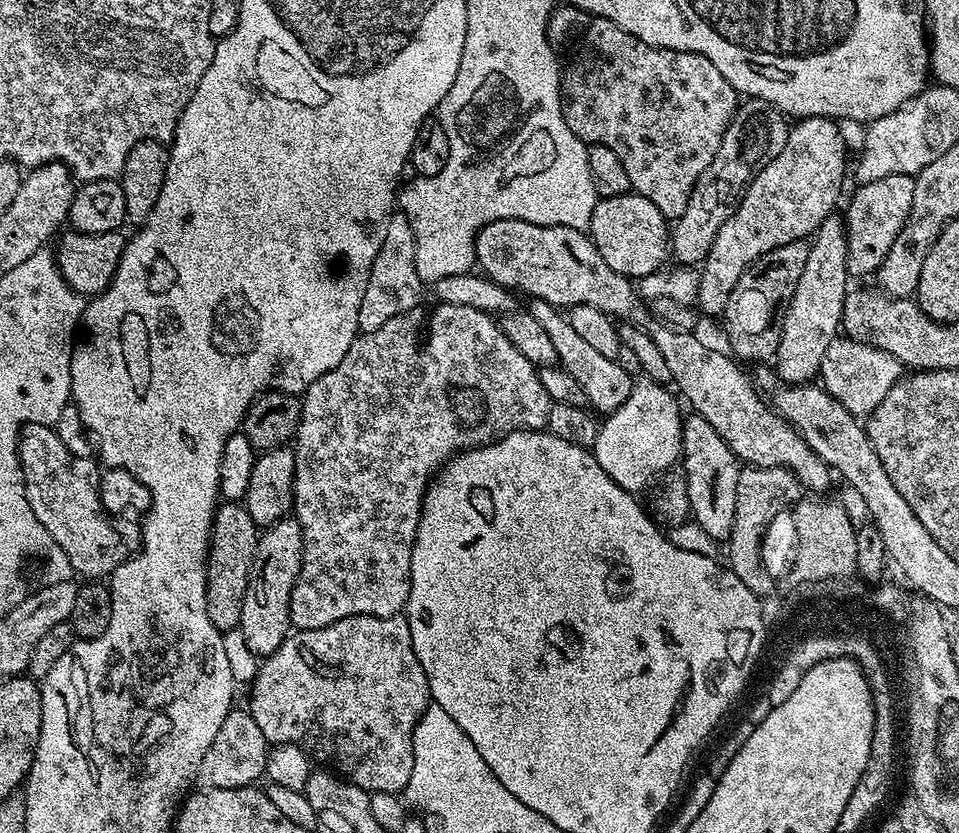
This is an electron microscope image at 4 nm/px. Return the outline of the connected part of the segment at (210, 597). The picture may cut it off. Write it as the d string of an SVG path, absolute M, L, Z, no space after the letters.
M224 502L216 509L216 517L212 520L212 543L208 546L208 589L206 590L206 610L210 622L214 622L214 626L222 634L239 629L240 619L242 618L242 602L246 598L246 586L250 582L250 570L254 562L254 554L256 553L256 542L258 539L258 525L254 522L254 518L250 518L247 507L240 502Z

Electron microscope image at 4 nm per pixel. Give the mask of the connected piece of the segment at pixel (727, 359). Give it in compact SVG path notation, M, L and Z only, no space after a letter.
M657 323L651 329L652 341L658 350L662 350L662 358L666 358L666 366L672 375L671 383L675 391L679 393L688 404L695 415L706 418L714 430L730 446L730 450L736 455L736 459L745 465L753 468L791 468L792 473L798 478L801 489L810 491L812 494L824 494L828 488L828 483L834 480L833 473L828 465L823 464L818 459L814 450L804 441L791 424L787 424L783 418L776 413L776 409L771 407L767 399L764 400L756 393L754 385L748 381L748 376L743 372L741 365L727 351L715 352L712 348L707 348L692 330L677 330L669 325Z

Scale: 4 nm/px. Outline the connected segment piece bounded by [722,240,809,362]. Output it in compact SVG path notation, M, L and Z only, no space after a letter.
M804 240L786 242L786 246L778 246L766 254L762 254L762 258L754 261L742 274L742 278L738 278L738 282L734 286L734 290L730 294L722 313L724 332L728 335L729 346L727 345L727 347L737 361L764 360L767 356L769 359L775 353L776 344L779 342L780 336L778 314L783 313L795 292L795 286L797 286L798 280L802 275L803 266L806 265L808 247L809 245Z

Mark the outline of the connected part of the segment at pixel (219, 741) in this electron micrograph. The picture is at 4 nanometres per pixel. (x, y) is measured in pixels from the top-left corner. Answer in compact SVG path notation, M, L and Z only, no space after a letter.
M233 706L226 713L226 718L222 726L218 729L218 734L214 742L210 745L210 750L206 750L205 757L202 758L202 766L198 766L198 774L195 783L200 788L213 788L214 790L230 790L231 788L247 788L257 783L256 779L263 777L267 770L267 756L270 745L266 734L262 734L258 722L254 722L251 711L247 707Z

